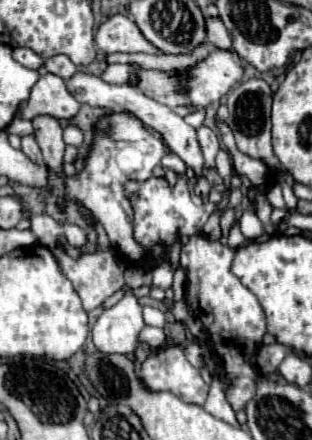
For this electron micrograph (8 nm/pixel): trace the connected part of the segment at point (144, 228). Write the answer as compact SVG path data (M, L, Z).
M152 176L146 182L128 182L126 194L134 204L134 236L138 238L138 242L144 244L146 250L150 250L150 246L156 242L162 242L170 248L172 238L176 234L182 236L200 234L208 216L214 212L214 204L210 204L208 200L192 198L186 176L178 176L174 188L168 186L166 178L156 178L156 176Z

